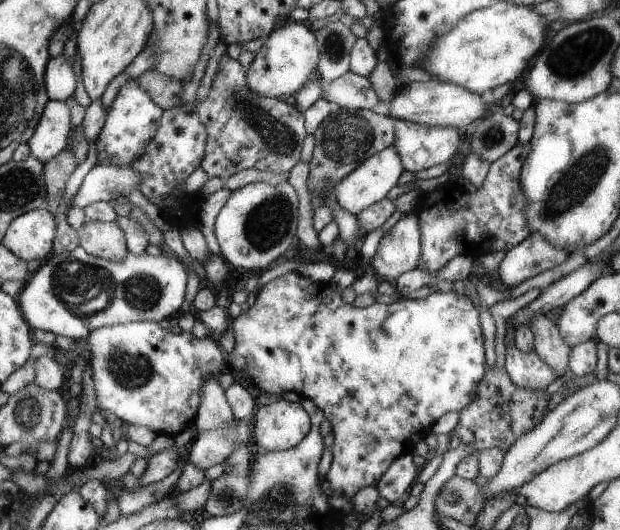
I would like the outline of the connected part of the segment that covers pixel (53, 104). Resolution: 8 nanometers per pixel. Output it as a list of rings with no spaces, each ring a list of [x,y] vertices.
[[[49,100],[28,142],[31,154],[43,163],[69,147],[74,126],[66,101]]]

